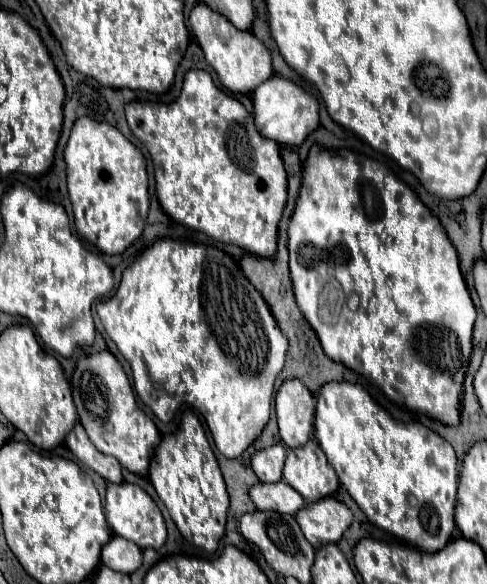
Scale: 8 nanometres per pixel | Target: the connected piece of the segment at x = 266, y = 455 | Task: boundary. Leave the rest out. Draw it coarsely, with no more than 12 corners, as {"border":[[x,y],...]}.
{"border":[[285,447],[257,451],[251,467],[259,481],[281,481]]}

